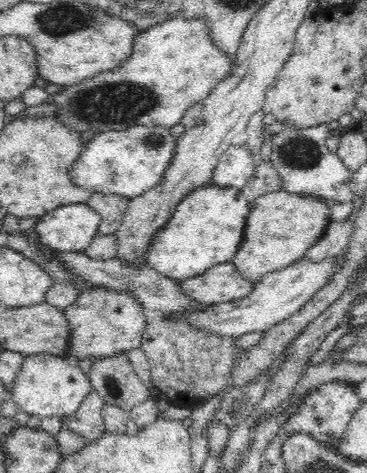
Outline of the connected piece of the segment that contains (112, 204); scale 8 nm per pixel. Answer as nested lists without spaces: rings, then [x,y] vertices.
[[[92,193],[86,200],[88,206],[92,207],[100,215],[100,235],[115,234],[122,224],[128,208],[130,199],[127,196],[117,194]]]

